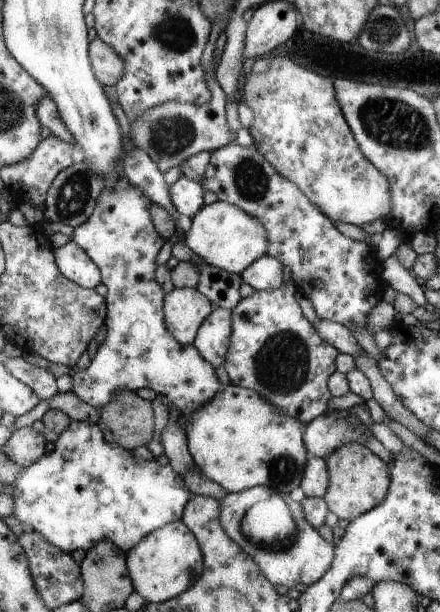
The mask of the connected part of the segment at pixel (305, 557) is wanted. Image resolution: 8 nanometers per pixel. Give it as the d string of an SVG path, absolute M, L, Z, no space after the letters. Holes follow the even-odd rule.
M267 486L254 487L239 493L228 493L224 498L219 499L219 516L224 529L227 524L227 532L231 532L231 540L247 556L251 556L251 560L254 560L267 580L275 585L283 585L293 592L298 584L309 587L318 583L333 567L335 559L333 542L326 541L306 520L302 502L293 500L289 493L277 493ZM237 528L241 530L243 538L237 538Z

